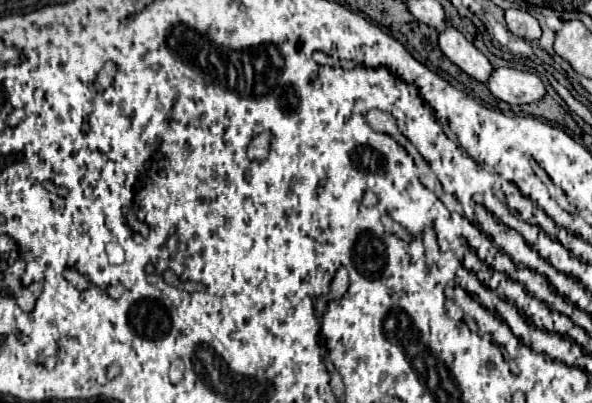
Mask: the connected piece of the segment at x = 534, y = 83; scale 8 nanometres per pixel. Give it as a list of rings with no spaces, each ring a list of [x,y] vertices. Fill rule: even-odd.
[[[495,68],[487,80],[487,88],[507,104],[529,104],[545,96],[545,86],[535,74],[515,68]]]

